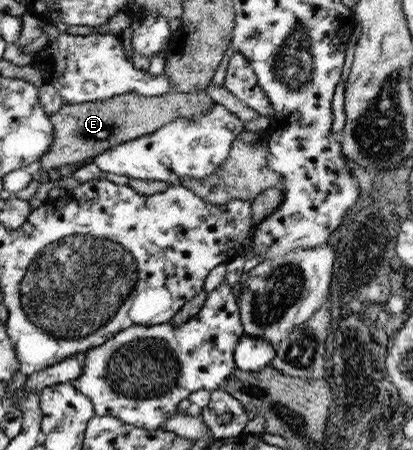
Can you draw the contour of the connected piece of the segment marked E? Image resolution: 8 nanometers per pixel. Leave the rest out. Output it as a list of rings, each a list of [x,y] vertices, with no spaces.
[[[204,91],[168,92],[161,96],[128,92],[105,100],[64,103],[57,112],[49,113],[54,124],[54,140],[52,140],[51,149],[37,163],[42,169],[54,175],[58,168],[74,167],[78,161],[97,157],[98,154],[117,145],[154,133],[173,119],[194,118],[208,112],[215,105],[216,102]]]

